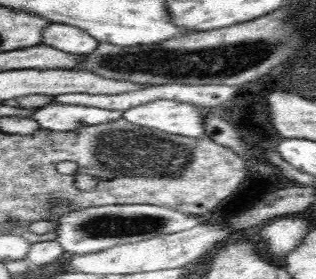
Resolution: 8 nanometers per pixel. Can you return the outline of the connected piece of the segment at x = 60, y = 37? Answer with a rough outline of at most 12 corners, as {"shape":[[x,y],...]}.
{"shape":[[52,22],[41,42],[55,49],[87,55],[97,49],[89,32]]}

